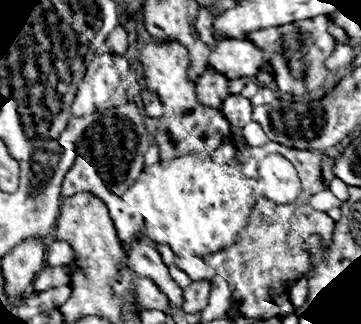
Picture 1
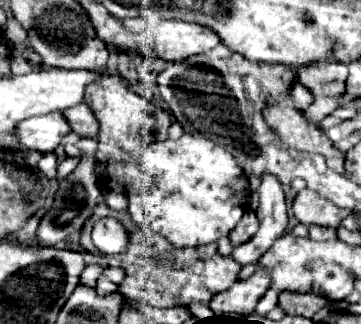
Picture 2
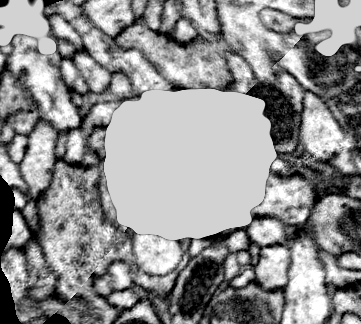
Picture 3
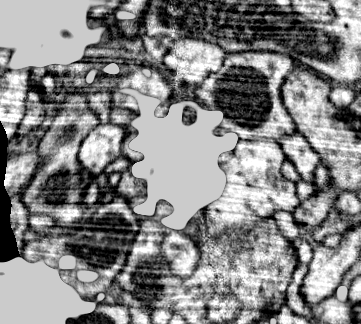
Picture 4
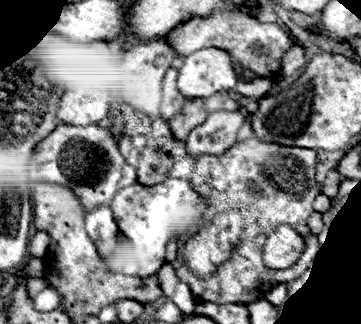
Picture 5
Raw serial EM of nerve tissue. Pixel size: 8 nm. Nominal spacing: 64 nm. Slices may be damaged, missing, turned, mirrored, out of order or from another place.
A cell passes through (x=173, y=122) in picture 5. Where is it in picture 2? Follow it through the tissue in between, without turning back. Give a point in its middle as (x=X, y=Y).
(x=82, y=122)

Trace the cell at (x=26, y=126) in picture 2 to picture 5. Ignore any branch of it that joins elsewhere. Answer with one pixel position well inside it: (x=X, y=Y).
(x=204, y=72)

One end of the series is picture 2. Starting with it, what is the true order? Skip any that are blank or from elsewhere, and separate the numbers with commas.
2, 3, 1, 4, 5

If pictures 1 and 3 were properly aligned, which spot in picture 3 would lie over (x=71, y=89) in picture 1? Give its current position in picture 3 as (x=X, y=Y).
(x=332, y=107)

